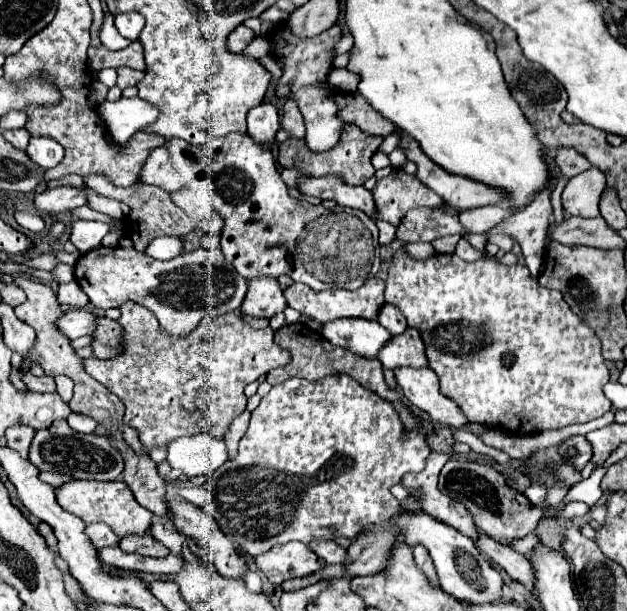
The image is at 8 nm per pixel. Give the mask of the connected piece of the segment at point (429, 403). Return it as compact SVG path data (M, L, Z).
M399 367L399 369L393 369L393 375L397 379L397 385L403 391L405 401L417 407L419 411L427 413L431 421L447 427L461 427L467 423L459 407L439 391L439 379L433 369Z

